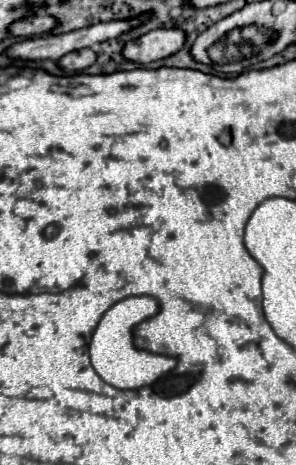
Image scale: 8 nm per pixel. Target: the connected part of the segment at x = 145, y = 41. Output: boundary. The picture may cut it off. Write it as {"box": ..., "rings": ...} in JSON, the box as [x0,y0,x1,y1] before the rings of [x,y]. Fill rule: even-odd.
{"box":[124,28,184,64],"rings":[[[170,28],[170,30],[152,30],[132,42],[126,44],[124,48],[124,58],[146,64],[152,60],[162,60],[172,54],[176,54],[184,46],[184,32],[180,28]]]}

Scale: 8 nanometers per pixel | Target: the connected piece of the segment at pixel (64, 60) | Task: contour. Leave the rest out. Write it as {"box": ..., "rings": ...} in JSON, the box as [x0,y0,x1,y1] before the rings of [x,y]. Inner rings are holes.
{"box":[58,48,96,72],"rings":[[[82,48],[78,52],[70,52],[58,60],[58,66],[68,72],[80,72],[96,62],[96,52],[92,48]]]}

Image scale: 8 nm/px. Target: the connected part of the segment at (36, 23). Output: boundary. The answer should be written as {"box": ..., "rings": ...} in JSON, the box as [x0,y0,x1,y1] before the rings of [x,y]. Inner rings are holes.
{"box":[10,12,56,36],"rings":[[[36,12],[30,18],[22,18],[10,26],[12,36],[42,36],[56,28],[56,18],[46,12]]]}

